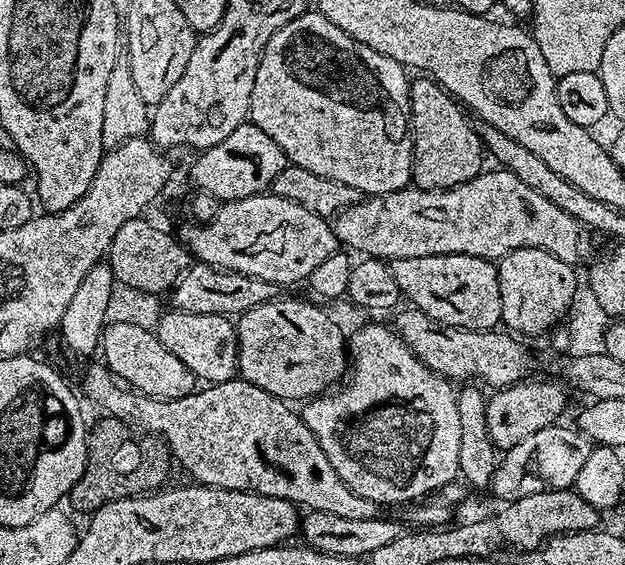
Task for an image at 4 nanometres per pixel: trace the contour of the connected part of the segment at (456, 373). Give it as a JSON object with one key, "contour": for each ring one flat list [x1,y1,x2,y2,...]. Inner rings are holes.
{"contour":[[401,309,395,315,396,333,414,352,414,356,418,356,422,364,426,364,426,368,438,372,442,377,455,380,457,383,464,382,467,378,477,378,478,381,485,382,480,384,485,387,492,386,491,388,517,386,520,382,533,377,532,369,536,366,536,358,520,343,523,341,519,337,500,328,460,330,456,326,447,326,426,316,421,310,407,309]]}

